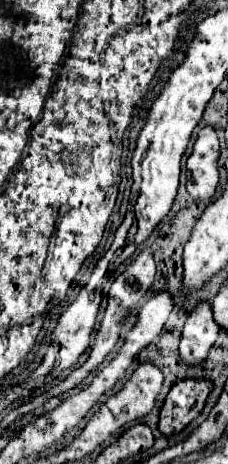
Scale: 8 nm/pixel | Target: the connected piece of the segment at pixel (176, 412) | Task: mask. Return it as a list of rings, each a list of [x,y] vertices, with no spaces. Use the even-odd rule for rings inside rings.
[[[182,379],[172,385],[160,409],[160,433],[180,433],[194,417],[200,415],[206,397],[212,389],[210,379]]]

